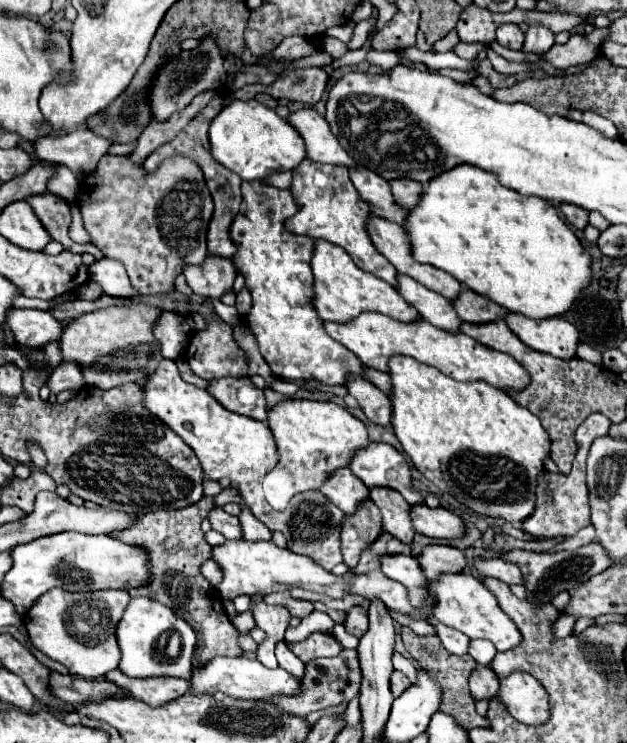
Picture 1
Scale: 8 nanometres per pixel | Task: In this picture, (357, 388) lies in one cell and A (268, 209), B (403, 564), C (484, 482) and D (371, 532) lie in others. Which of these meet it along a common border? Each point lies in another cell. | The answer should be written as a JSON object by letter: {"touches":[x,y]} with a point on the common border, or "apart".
{"A":{"touches":[351,374]},"B":"apart","C":{"touches":[391,410]},"D":"apart"}

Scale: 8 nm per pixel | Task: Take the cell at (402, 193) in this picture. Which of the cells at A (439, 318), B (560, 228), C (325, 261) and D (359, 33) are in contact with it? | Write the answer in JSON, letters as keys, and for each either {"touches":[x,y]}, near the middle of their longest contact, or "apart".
{"A":"apart","B":{"touches":[417,198]},"C":"apart","D":"apart"}

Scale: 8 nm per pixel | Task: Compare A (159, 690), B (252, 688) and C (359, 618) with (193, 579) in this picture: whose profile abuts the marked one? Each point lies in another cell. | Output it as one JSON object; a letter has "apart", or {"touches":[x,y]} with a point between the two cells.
{"A":"apart","B":{"touches":[215,656]},"C":"apart"}

